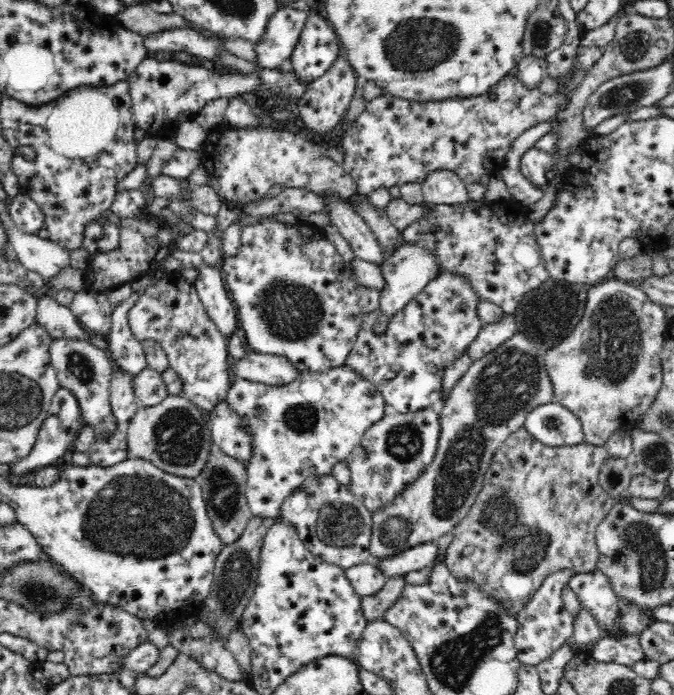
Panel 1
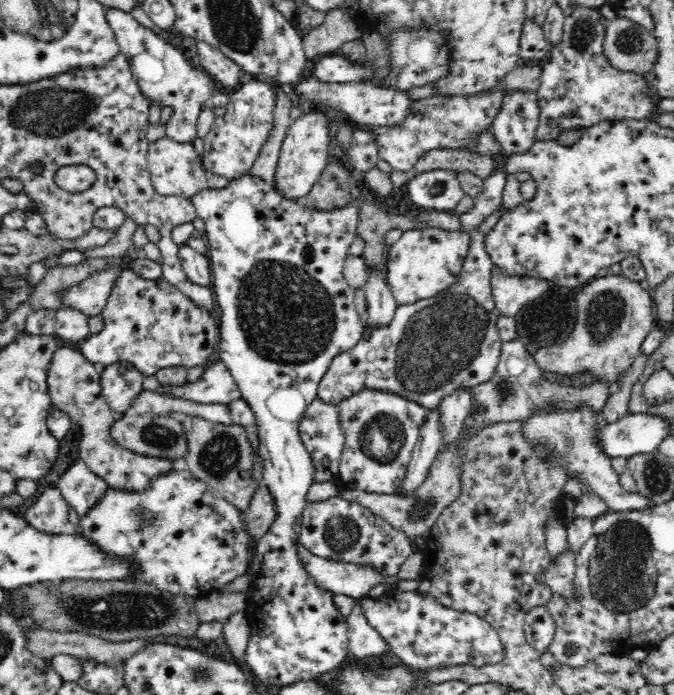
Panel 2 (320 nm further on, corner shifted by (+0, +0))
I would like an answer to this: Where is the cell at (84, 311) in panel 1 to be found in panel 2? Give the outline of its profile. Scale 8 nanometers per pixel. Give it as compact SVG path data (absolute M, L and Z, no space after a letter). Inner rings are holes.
M70 307L58 310L54 324L54 336L62 345L78 344L90 336L88 331L88 317L82 312Z

